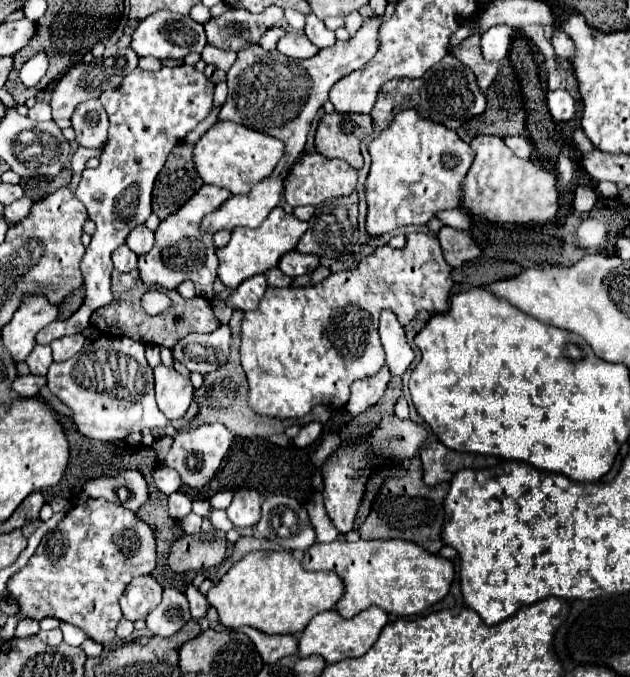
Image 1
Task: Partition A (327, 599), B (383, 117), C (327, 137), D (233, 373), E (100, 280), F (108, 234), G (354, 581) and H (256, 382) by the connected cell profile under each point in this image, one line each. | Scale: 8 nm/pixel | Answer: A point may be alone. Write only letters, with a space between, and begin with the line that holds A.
A
B
C
D
E F
G
H

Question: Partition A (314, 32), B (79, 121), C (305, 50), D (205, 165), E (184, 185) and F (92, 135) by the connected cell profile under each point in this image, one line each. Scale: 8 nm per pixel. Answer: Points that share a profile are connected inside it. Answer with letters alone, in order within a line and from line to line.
A
B F
C
D
E

